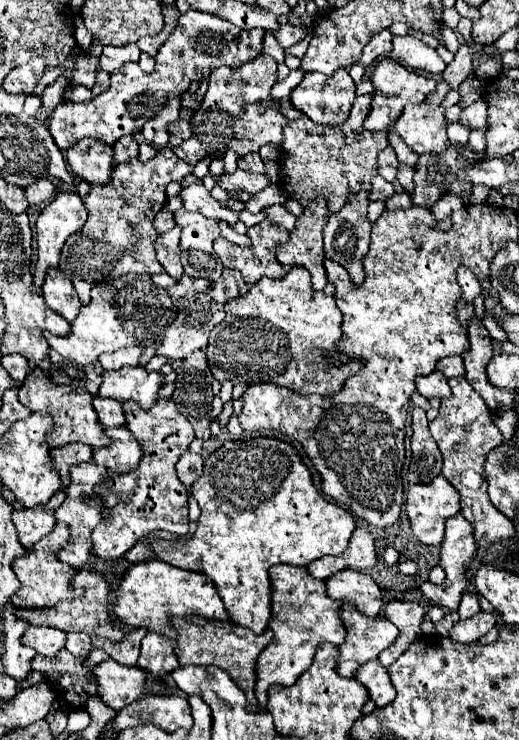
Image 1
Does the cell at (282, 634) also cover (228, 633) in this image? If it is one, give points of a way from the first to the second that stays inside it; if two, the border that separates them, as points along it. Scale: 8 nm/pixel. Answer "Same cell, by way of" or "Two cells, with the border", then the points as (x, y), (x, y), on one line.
Two cells, with the border (260, 712), (260, 707), (254, 694), (256, 662), (261, 651), (273, 642), (273, 632), (268, 628)

